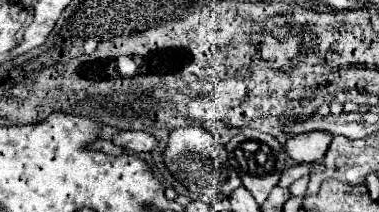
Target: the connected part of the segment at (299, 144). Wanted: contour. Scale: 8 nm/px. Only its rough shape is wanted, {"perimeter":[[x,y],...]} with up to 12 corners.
{"perimeter":[[325,130],[291,136],[287,154],[297,162],[321,162],[331,134]]}

